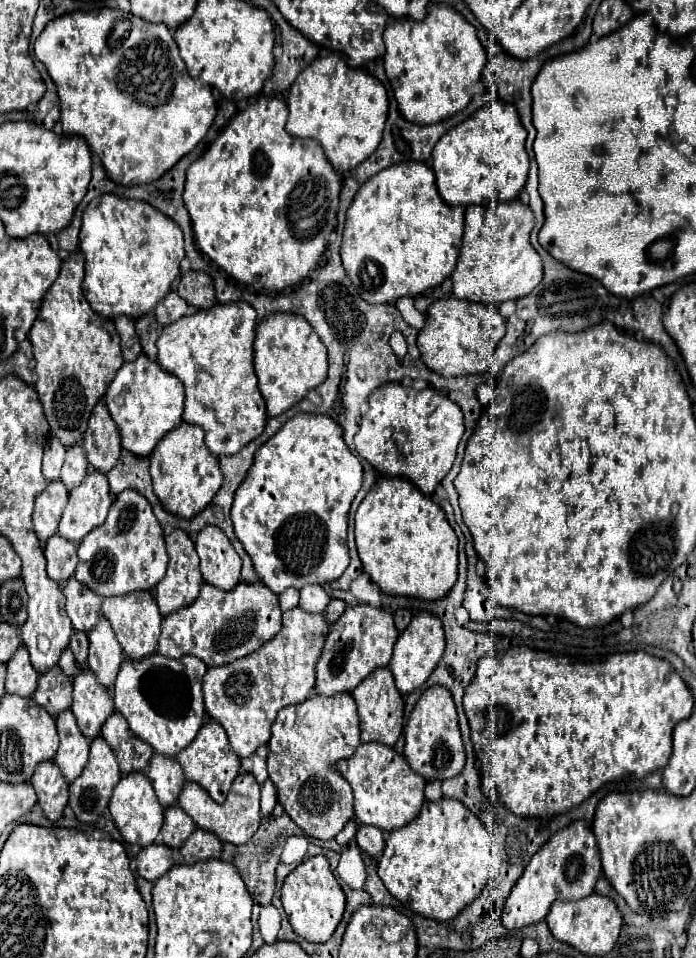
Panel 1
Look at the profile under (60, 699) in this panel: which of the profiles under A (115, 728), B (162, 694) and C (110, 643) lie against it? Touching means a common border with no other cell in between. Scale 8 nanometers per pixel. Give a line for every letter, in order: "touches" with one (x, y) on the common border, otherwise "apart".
A: apart
B: apart
C: apart

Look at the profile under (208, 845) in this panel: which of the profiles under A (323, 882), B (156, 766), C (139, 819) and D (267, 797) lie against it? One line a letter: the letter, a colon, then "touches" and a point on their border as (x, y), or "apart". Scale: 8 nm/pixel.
A: apart
B: apart
C: apart
D: apart

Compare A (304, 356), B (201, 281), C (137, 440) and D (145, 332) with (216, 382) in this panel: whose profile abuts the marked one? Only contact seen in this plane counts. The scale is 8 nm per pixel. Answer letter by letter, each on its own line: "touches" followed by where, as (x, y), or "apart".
A: touches (255, 373)
B: touches (206, 308)
C: touches (180, 381)
D: touches (155, 344)

